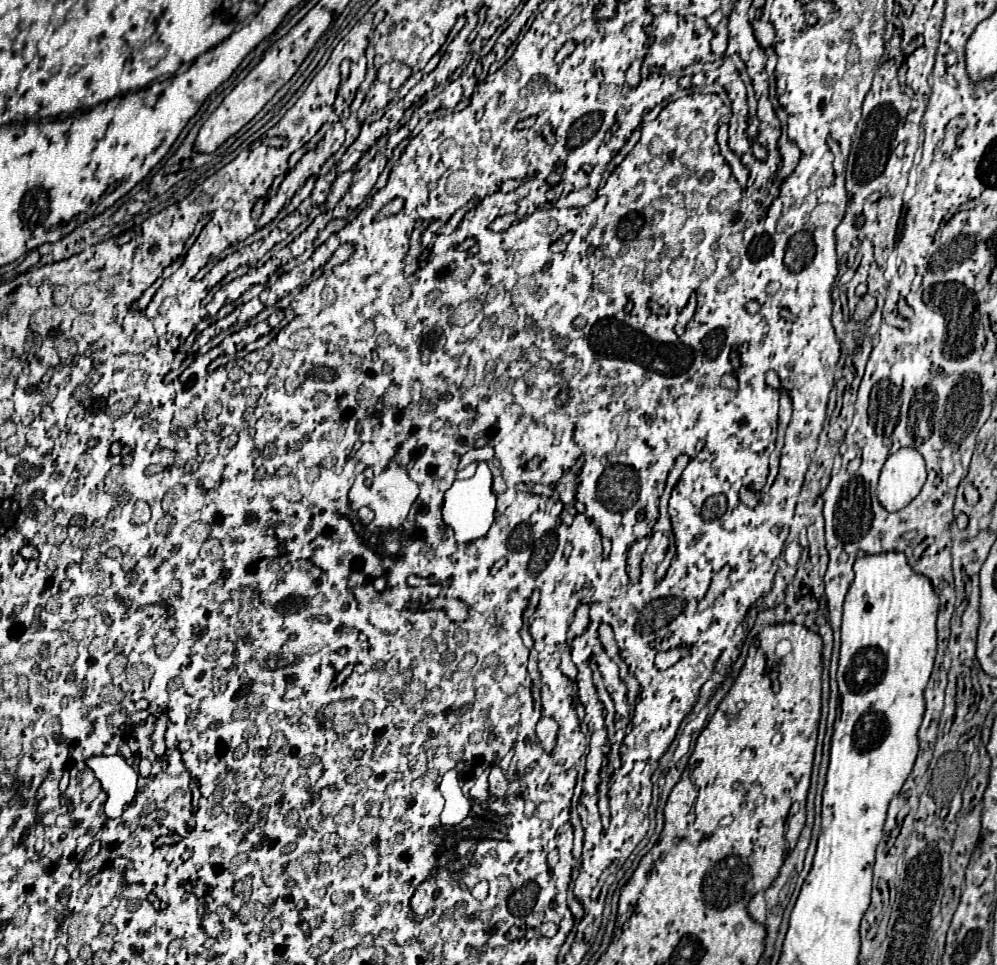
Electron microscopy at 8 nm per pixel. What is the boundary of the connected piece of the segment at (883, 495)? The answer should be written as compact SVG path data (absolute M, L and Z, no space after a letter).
M902 447L882 467L878 501L886 511L898 511L918 495L924 481L926 469L922 455L912 447Z

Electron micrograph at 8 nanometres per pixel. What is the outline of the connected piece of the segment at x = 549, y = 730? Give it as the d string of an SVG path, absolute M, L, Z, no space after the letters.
M542 717L536 725L536 735L538 735L538 741L542 743L544 751L550 751L554 747L554 741L556 741L556 731L558 731L558 723L552 719L552 717Z

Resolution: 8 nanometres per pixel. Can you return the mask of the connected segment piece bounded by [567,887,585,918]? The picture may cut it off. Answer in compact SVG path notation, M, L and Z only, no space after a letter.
M570 887L568 889L568 895L567 895L568 907L571 910L574 917L583 918L585 916L585 911L580 902L572 894L573 894L573 888Z

